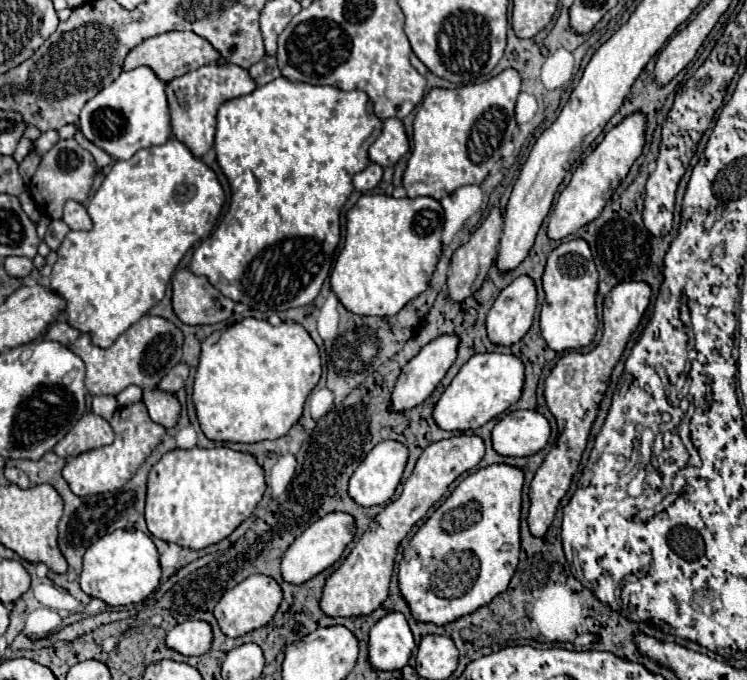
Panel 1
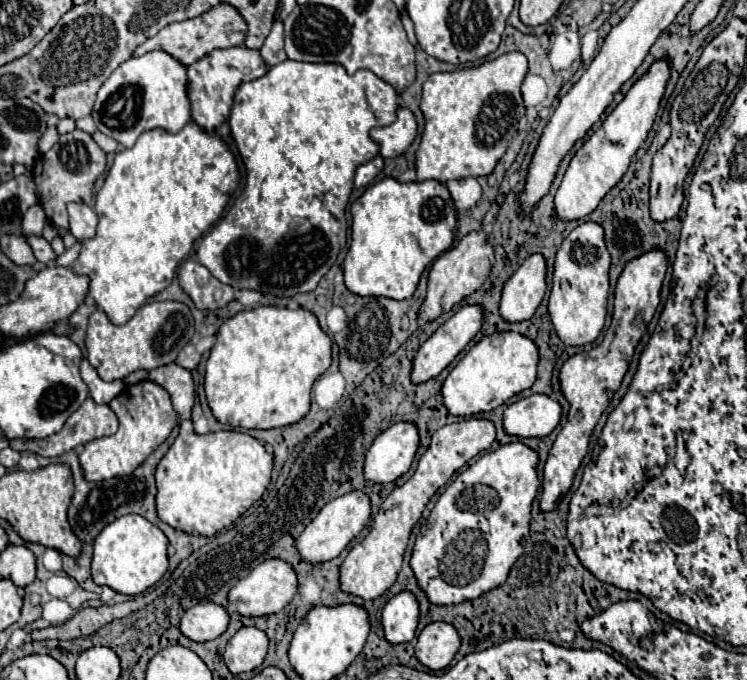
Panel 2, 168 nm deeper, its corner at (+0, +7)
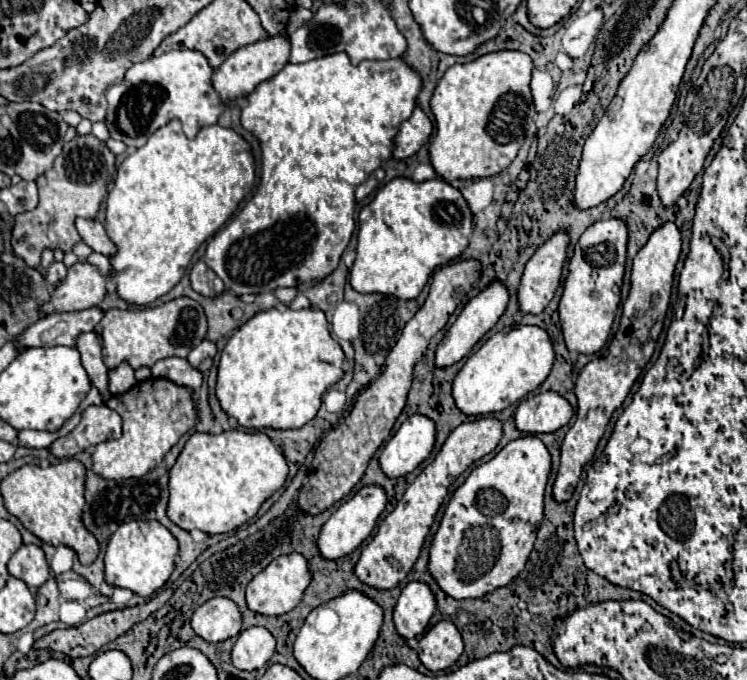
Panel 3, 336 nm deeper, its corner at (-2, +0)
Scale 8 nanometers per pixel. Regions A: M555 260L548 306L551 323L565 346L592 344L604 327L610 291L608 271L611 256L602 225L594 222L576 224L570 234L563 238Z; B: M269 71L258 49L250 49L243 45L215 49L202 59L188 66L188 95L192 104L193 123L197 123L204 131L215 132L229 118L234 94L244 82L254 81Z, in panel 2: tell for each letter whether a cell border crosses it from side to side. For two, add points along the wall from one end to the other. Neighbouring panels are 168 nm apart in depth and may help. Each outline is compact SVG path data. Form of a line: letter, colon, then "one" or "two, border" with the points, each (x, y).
A: one
B: one

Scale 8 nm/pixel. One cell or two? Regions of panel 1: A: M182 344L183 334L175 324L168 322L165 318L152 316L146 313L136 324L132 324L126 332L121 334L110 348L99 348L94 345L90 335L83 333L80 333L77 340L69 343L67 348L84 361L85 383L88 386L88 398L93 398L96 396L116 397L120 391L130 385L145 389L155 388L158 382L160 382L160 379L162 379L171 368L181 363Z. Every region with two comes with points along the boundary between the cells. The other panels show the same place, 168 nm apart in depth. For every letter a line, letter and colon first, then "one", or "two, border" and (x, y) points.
A: one

